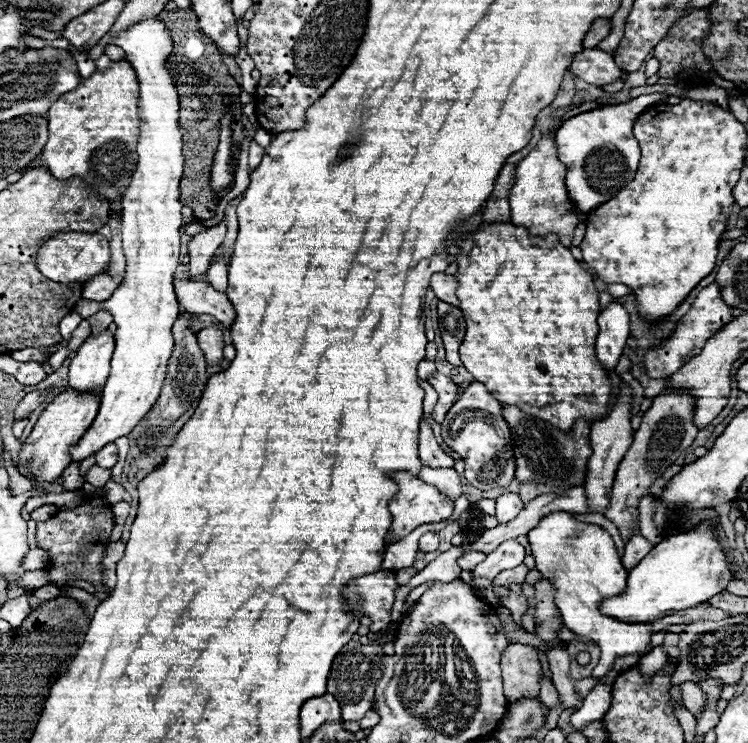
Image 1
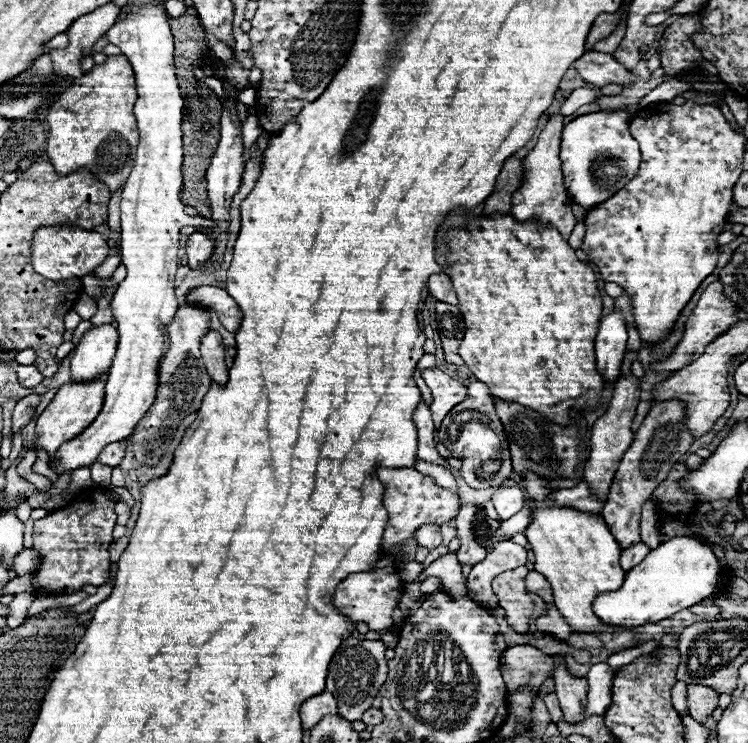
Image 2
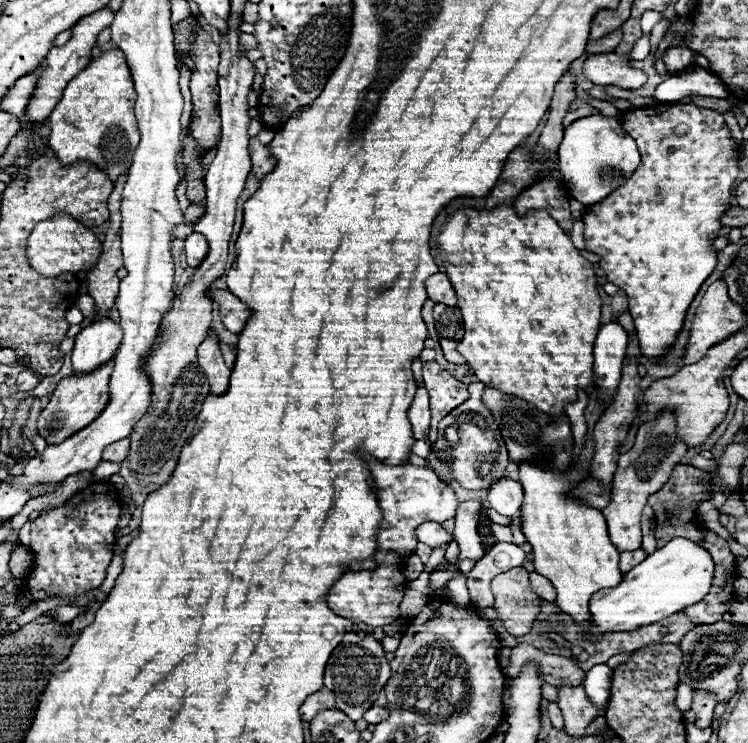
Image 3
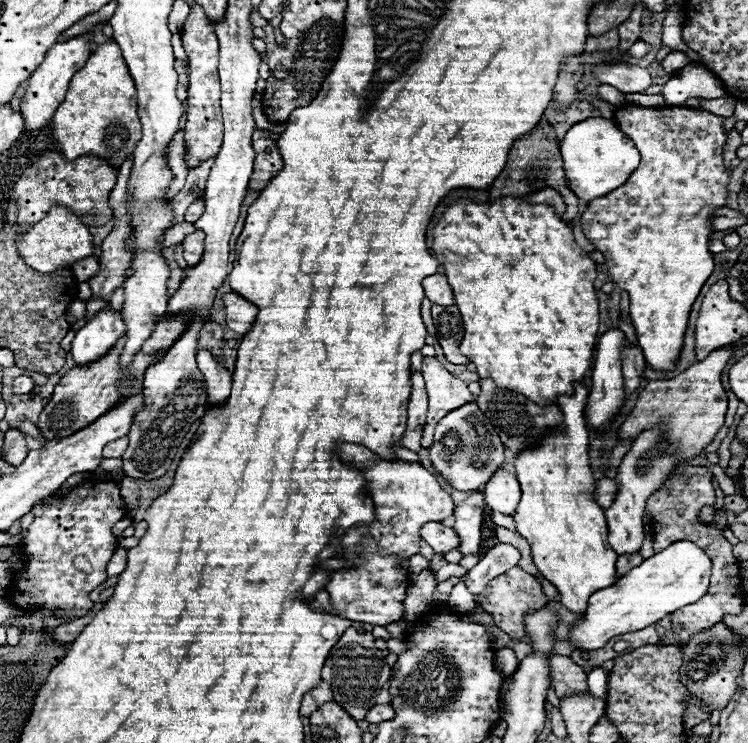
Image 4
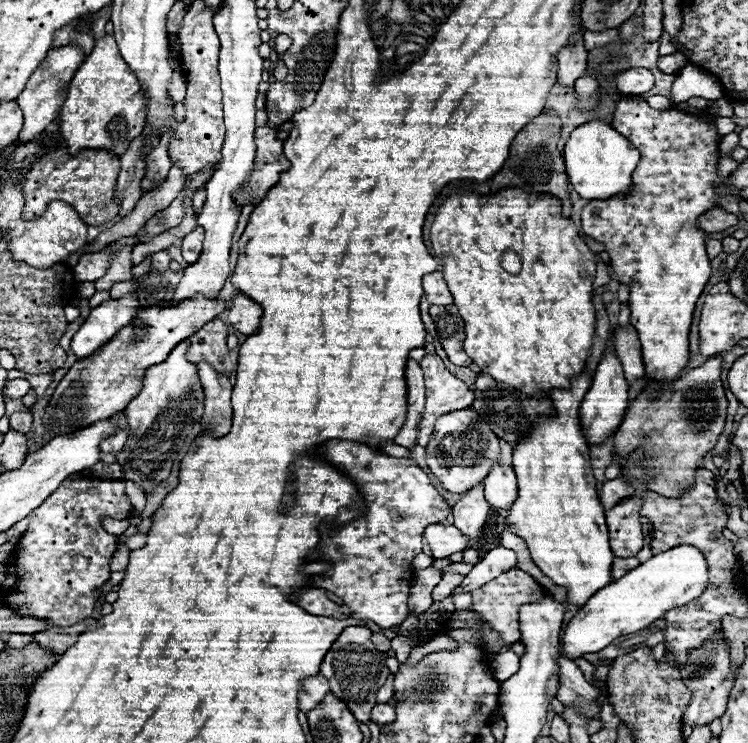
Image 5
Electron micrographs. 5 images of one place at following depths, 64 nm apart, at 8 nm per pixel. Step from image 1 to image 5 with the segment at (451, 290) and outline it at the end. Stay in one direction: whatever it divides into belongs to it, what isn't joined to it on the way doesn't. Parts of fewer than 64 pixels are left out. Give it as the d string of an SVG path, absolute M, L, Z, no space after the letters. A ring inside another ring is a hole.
M432 272L424 276L424 296L430 304L436 304L436 306L452 304L452 294L448 292L442 272Z

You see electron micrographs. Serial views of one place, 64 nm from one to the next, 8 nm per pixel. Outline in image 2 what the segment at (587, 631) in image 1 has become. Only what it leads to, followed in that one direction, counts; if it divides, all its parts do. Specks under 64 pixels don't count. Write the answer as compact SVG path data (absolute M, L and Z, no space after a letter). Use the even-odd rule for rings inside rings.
M534 472L524 474L524 484L528 490L528 502L532 504L532 522L524 532L534 554L534 570L546 576L554 590L554 604L566 618L572 630L598 634L606 648L628 650L634 646L634 630L612 628L602 624L592 612L592 600L606 590L616 590L624 582L624 570L620 568L620 546L610 534L604 518L594 512L580 512L576 508L548 506L546 498L554 494L550 482ZM606 662L594 664L586 674L588 680L588 704L584 712L586 718L590 718L592 714L602 716L608 710L612 678L614 678L614 670Z

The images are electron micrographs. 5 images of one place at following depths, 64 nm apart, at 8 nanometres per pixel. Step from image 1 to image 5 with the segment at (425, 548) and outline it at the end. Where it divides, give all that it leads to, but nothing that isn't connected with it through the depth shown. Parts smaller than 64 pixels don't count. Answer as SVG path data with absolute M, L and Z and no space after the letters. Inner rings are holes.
M430 524L424 530L424 538L430 544L432 558L448 558L454 552L464 552L470 546L470 538L464 536L456 526L444 526L444 524Z

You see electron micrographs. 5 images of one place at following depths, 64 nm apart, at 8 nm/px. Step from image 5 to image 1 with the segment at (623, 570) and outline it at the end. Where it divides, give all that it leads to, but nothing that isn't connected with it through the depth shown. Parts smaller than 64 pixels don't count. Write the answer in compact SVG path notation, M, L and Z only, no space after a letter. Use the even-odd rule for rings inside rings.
M640 534L634 536L634 538L626 544L626 548L624 548L624 556L622 556L624 568L626 568L626 570L634 568L634 566L636 566L652 548L654 548L654 546L652 546L646 538L642 538Z

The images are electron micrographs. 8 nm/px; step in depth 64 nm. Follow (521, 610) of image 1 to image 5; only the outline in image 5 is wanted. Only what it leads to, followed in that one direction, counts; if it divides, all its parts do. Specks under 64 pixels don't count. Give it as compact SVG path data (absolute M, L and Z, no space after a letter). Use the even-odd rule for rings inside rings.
M512 568L504 574L500 574L498 578L490 580L488 584L484 584L482 588L472 592L472 606L470 610L476 612L480 616L482 622L486 622L494 632L500 634L504 646L510 646L514 642L520 640L520 630L518 630L518 608L522 604L534 602L534 598L542 598L544 596L544 588L526 572Z

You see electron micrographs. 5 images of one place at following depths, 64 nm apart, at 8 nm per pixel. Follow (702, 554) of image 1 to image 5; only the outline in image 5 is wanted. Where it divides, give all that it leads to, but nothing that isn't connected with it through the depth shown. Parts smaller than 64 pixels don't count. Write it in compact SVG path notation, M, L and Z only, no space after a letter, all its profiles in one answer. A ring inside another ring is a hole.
M676 546L668 552L652 556L616 582L600 588L568 622L562 638L562 656L576 660L584 654L604 650L612 640L648 628L664 612L686 604L700 596L708 582L708 564L700 550L692 546Z

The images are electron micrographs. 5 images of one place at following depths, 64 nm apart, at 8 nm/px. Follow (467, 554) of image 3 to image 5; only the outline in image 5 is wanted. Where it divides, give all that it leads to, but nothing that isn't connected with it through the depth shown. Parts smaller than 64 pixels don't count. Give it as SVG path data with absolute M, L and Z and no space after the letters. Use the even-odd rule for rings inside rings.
M476 484L470 488L460 502L454 504L454 526L460 528L468 538L481 536L482 524L486 522L486 516L490 512L490 504L484 498L484 484Z

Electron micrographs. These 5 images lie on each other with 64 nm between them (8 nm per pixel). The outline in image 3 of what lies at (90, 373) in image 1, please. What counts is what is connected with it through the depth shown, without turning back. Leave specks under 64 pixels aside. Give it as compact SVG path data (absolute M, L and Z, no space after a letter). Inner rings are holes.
M102 318L82 328L76 334L72 350L74 372L92 372L100 364L108 362L122 342L122 328L110 318Z

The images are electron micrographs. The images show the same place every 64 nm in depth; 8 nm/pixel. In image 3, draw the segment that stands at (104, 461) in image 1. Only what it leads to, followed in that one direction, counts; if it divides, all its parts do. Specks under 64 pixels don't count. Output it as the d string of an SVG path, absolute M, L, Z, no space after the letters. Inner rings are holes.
M124 438L124 440L118 440L118 442L112 442L104 448L104 454L102 458L104 460L110 460L110 462L122 462L128 454L128 448L130 448L130 440Z

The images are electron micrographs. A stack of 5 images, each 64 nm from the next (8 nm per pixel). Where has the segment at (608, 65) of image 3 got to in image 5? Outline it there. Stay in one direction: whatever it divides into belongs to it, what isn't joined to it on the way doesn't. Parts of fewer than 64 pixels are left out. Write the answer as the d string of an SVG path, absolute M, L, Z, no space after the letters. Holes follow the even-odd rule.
M632 68L616 74L616 86L622 94L644 94L654 88L654 76L646 68Z

